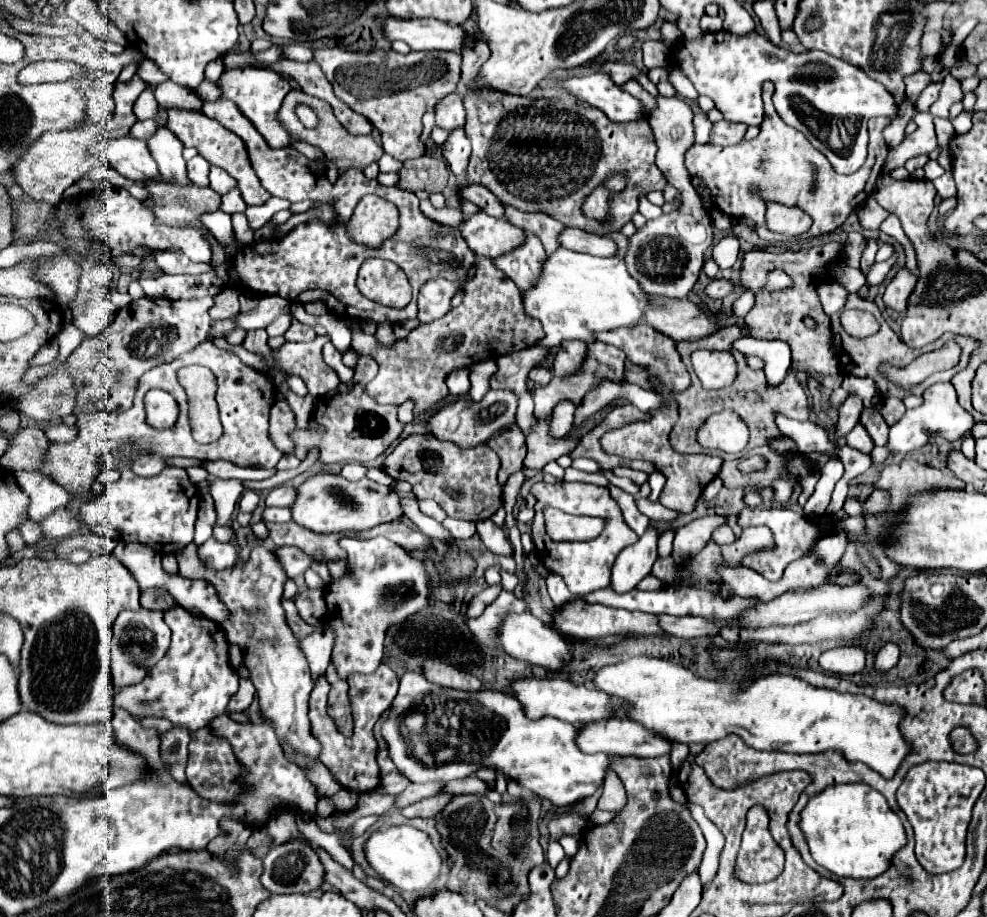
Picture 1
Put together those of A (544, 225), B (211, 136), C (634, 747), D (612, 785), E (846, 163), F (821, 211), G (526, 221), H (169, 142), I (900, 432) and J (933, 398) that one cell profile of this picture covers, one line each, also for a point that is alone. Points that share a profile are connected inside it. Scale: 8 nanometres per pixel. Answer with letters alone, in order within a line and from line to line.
A G
B
C
D
E
F
H
I J

